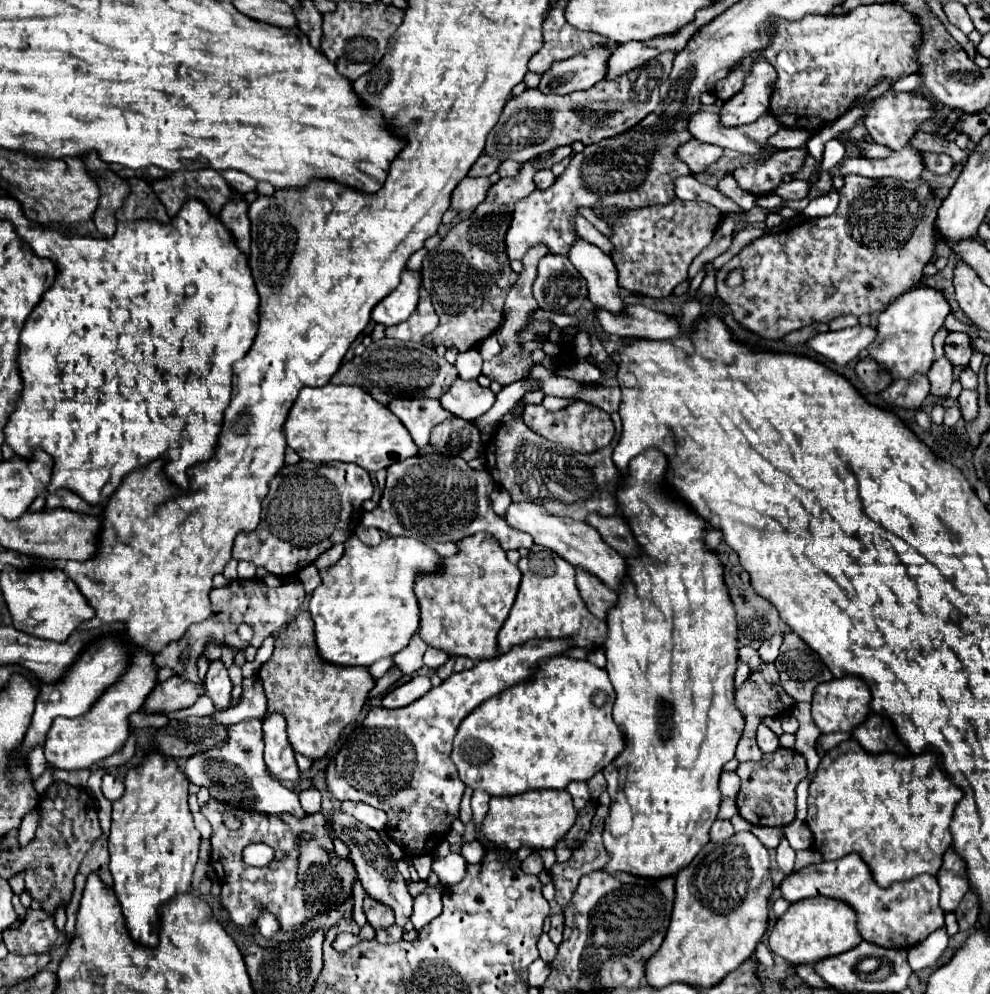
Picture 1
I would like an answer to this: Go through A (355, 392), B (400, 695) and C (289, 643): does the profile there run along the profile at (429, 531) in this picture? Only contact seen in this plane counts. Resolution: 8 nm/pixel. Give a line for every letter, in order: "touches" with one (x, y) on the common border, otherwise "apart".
A: touches (403, 460)
B: apart
C: apart

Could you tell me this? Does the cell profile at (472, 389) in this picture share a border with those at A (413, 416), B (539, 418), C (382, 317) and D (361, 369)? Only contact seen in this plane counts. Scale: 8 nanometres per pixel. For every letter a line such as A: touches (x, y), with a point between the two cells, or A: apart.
A: touches (446, 408)
B: apart
C: apart
D: touches (448, 388)

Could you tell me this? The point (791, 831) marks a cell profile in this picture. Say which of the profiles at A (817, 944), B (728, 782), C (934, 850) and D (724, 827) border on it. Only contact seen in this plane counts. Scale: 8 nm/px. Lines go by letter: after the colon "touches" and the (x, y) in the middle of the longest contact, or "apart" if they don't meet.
A: apart
B: apart
C: touches (810, 831)
D: apart

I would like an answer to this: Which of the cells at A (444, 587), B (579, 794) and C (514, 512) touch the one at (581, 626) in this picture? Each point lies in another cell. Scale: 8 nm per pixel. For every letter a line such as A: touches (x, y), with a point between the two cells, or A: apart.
A: touches (511, 608)
B: apart
C: touches (556, 553)

